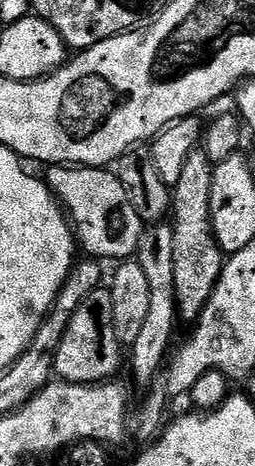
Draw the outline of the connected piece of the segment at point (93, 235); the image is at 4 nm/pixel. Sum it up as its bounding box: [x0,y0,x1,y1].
[45,164,145,260]

